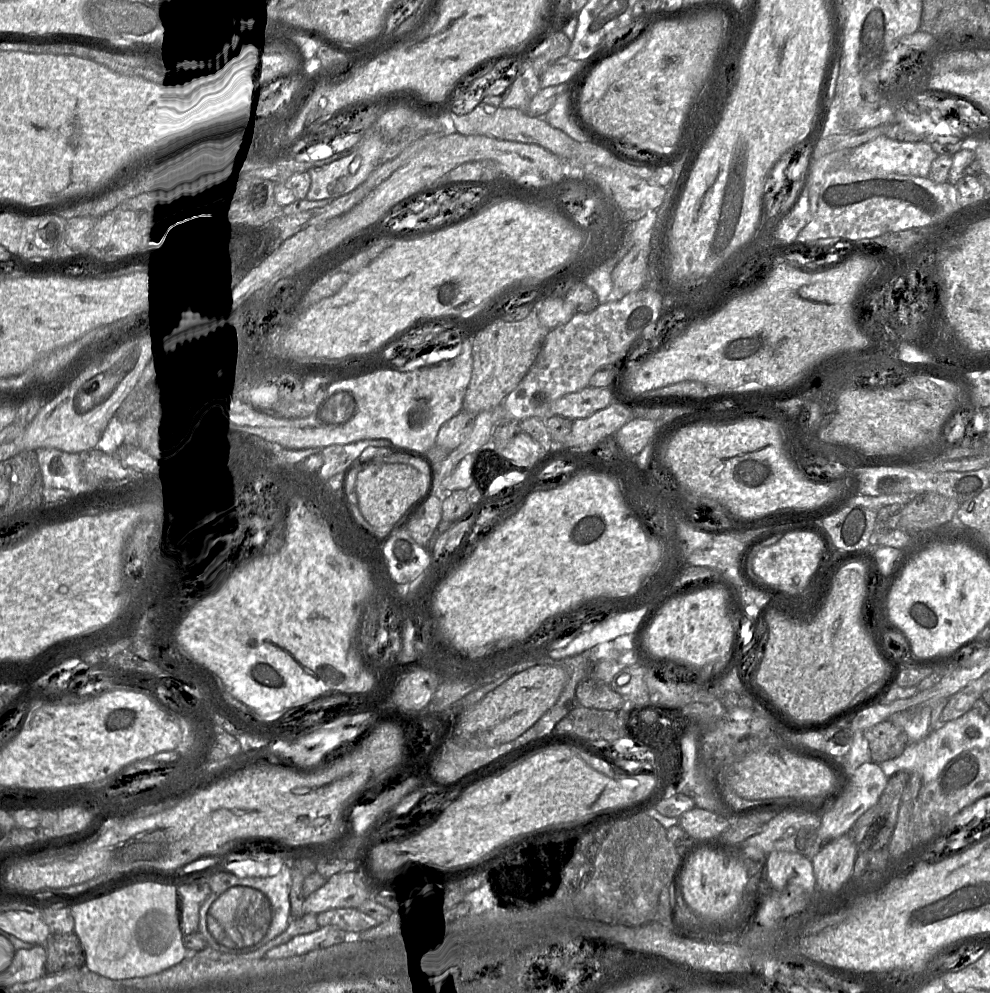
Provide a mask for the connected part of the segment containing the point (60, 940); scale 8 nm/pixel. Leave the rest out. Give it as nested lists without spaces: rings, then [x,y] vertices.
[[[75,933],[51,934],[45,943],[47,959],[45,974],[57,974],[72,968],[82,968],[85,953]]]

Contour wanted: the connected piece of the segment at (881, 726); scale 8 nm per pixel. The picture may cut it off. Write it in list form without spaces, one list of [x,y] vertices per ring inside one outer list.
[[[890,720],[882,721],[863,733],[869,743],[871,761],[877,764],[898,757],[909,744],[903,728]]]

